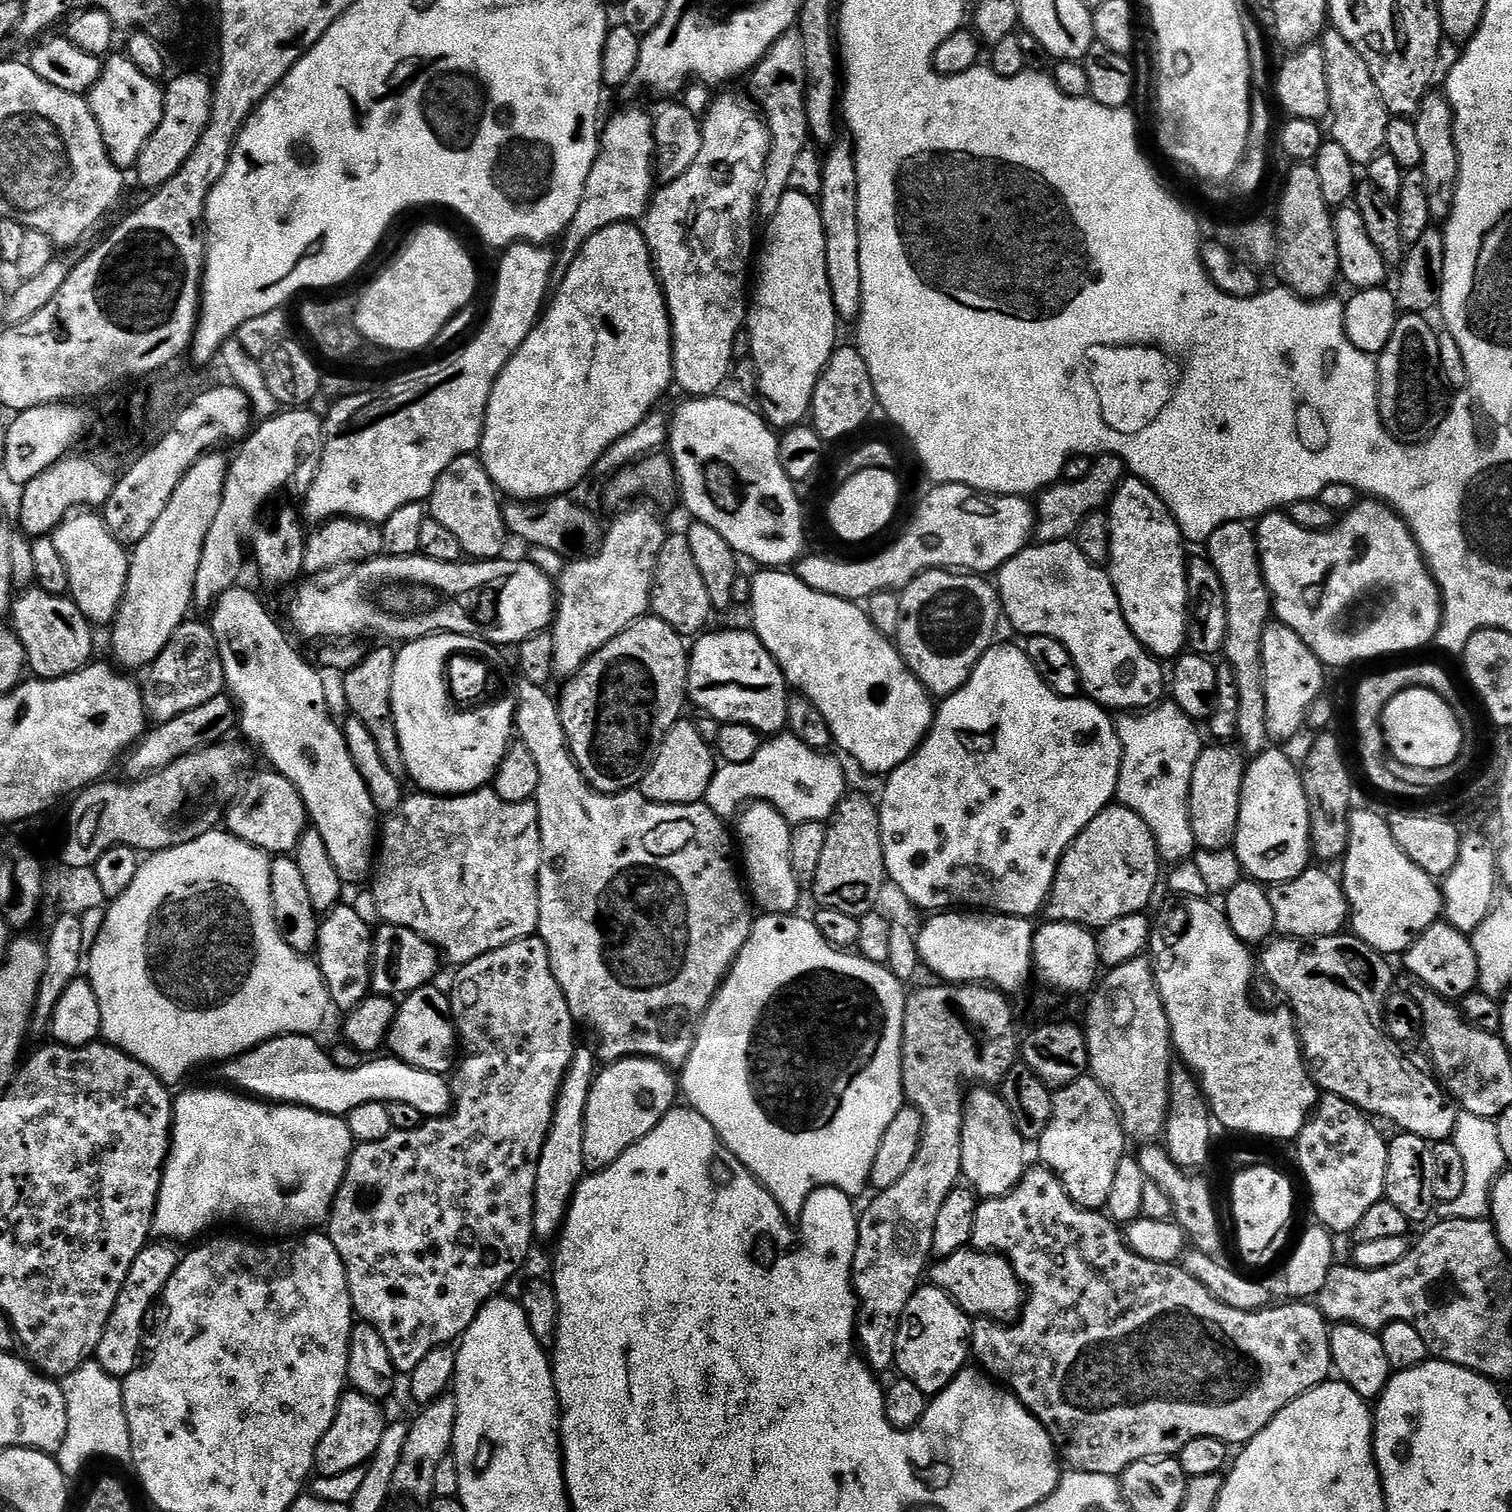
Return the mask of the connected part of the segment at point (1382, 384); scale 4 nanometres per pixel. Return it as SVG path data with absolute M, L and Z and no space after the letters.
M1420 314L1401 315L1394 326L1394 334L1390 334L1390 342L1386 342L1383 352L1378 357L1380 421L1384 423L1384 430L1391 439L1402 440L1405 444L1420 444L1433 439L1439 433L1450 407L1450 396L1447 396L1449 393L1440 375L1438 332L1424 320L1427 319Z

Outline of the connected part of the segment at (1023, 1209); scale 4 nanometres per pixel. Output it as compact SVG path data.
M1035 1167L1025 1171L1018 1186L1010 1194L990 1196L977 1203L971 1247L978 1252L999 1252L1006 1257L1026 1289L1026 1299L1019 1320L1007 1326L1001 1321L983 1318L973 1323L971 1355L983 1371L993 1380L1007 1386L1022 1402L1022 1406L1026 1406L1026 1410L1030 1410L1030 1414L1034 1414L1042 1426L1046 1426L1050 1438L1056 1443L1057 1453L1069 1469L1119 1477L1121 1472L1142 1458L1175 1457L1182 1446L1186 1446L1186 1442L1194 1442L1194 1438L1218 1438L1229 1446L1243 1446L1254 1439L1290 1402L1329 1379L1333 1371L1332 1351L1328 1341L1330 1324L1315 1303L1287 1302L1281 1308L1269 1306L1258 1312L1234 1310L1218 1302L1218 1298L1214 1298L1214 1294L1210 1294L1210 1290L1206 1290L1206 1286L1202 1286L1202 1282L1198 1282L1198 1278L1190 1275L1179 1263L1159 1264L1134 1254L1134 1250L1126 1243L1125 1233L1115 1220L1103 1211L1079 1208L1050 1169Z

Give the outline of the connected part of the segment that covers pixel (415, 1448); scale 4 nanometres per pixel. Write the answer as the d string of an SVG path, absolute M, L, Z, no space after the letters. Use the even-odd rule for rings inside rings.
M445 1394L423 1405L419 1411L416 1421L408 1424L406 1446L402 1446L402 1458L398 1462L398 1470L394 1470L392 1487L397 1497L409 1496L412 1500L428 1502L434 1496L434 1473L438 1471L438 1462L442 1462L442 1458L449 1456L452 1451L458 1402L455 1395Z

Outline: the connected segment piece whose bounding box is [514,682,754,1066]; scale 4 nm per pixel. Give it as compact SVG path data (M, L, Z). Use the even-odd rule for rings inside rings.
M523 682L517 683L514 688L516 694L516 715L514 717L514 732L517 737L530 750L530 754L534 754L534 762L538 762L538 790L534 797L534 803L540 811L540 841L542 842L542 862L540 863L540 926L538 935L543 940L548 957L550 958L550 966L554 970L554 978L558 978L558 986L562 986L562 994L566 998L566 1002L570 1006L570 1014L577 1025L584 1026L589 1024L590 1027L596 1028L596 1032L600 1035L600 1048L598 1047L598 1056L601 1061L611 1062L613 1060L624 1060L628 1056L648 1056L652 1060L660 1060L663 1064L669 1066L683 1066L688 1061L690 1050L696 1041L696 1030L701 1020L704 1019L706 1010L712 1005L712 1000L716 996L721 984L728 977L728 971L732 969L732 963L738 958L738 954L742 950L742 946L746 946L746 942L752 933L754 923L753 905L750 903L749 893L746 891L745 885L742 883L741 873L738 871L738 864L732 861L732 852L734 856L734 836L728 833L729 825L721 820L719 816L714 814L714 810L710 810L708 805L701 802L698 804L652 804L638 790L629 790L627 792L598 792L588 787L586 778L580 773L580 767L574 762L572 752L568 749L568 739L562 730L562 722L560 721L560 705L555 695L551 696L548 688L539 688L533 684Z

